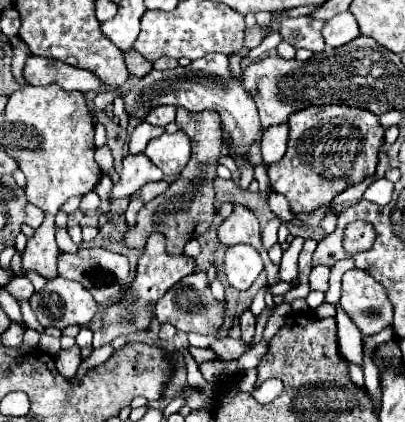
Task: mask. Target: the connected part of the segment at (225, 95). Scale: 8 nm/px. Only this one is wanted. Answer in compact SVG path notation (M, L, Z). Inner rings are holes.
M212 53L202 59L192 61L188 67L176 67L176 69L166 69L166 71L152 69L148 75L138 79L138 83L124 95L124 111L128 117L142 119L148 115L148 111L160 105L174 105L174 107L180 105L188 111L192 111L192 107L206 107L206 109L218 111L224 123L224 131L232 139L232 147L244 159L246 159L246 151L250 143L262 137L256 105L252 103L252 97L248 97L248 93L244 91L240 79L230 77L226 55Z

